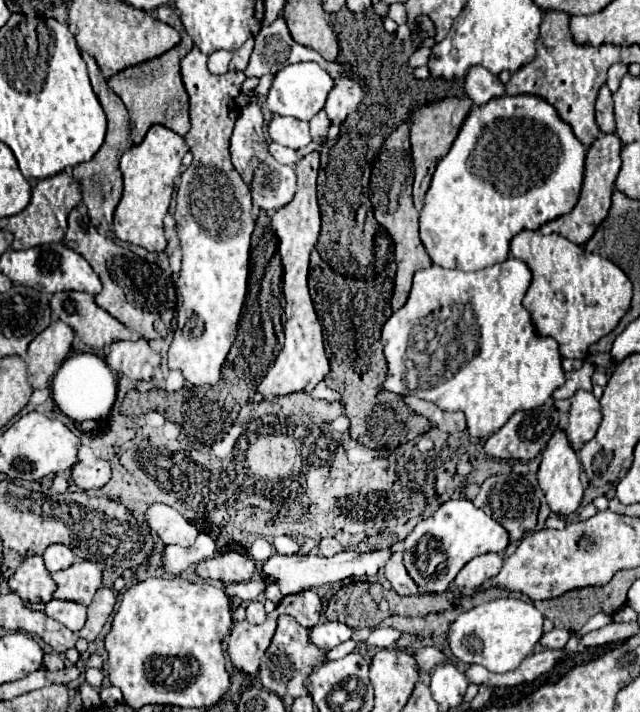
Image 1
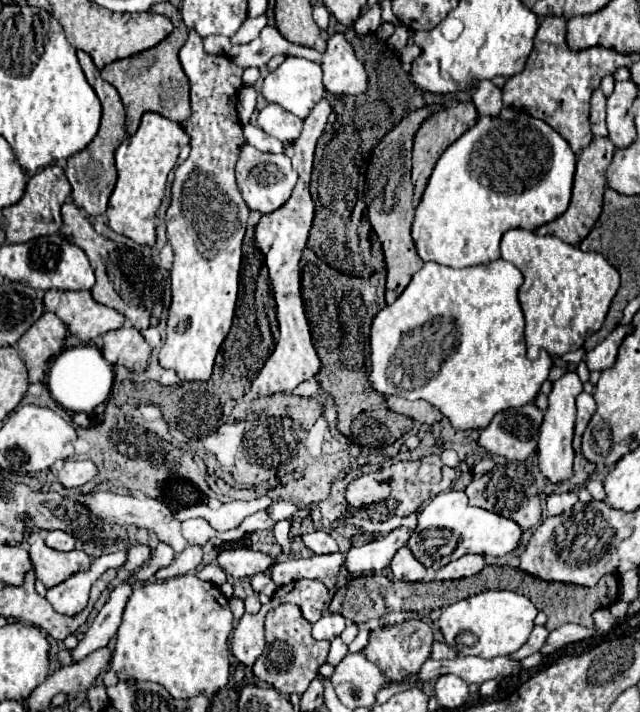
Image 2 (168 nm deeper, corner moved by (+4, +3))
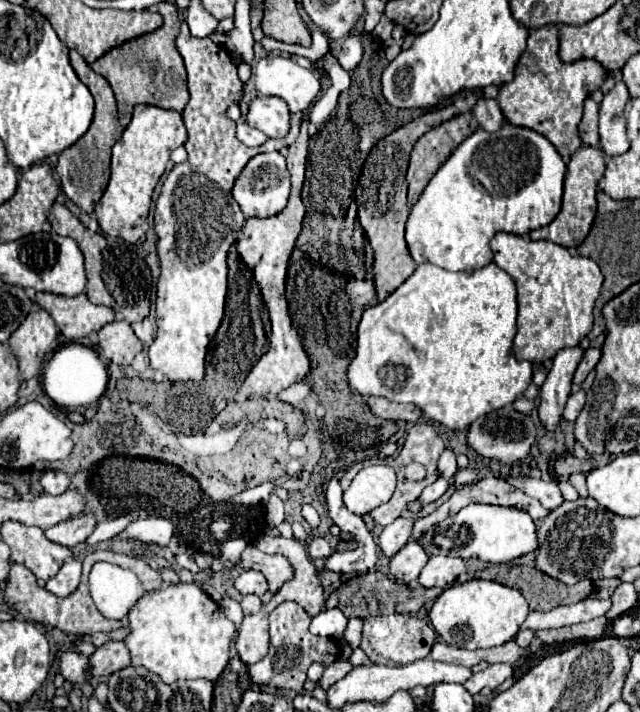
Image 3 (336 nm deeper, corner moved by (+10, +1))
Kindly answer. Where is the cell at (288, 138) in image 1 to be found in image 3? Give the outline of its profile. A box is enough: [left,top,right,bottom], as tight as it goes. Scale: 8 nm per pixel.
[246,97,290,139]

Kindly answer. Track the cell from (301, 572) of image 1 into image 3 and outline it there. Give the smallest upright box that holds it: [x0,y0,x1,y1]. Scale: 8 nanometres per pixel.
[380,517,414,557]

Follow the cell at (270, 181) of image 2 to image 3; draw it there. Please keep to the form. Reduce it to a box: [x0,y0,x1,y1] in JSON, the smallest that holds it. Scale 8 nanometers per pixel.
[232,152,290,217]

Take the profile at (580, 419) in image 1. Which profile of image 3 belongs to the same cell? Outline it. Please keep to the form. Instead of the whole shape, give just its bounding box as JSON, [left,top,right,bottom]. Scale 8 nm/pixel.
[564,389,586,423]

